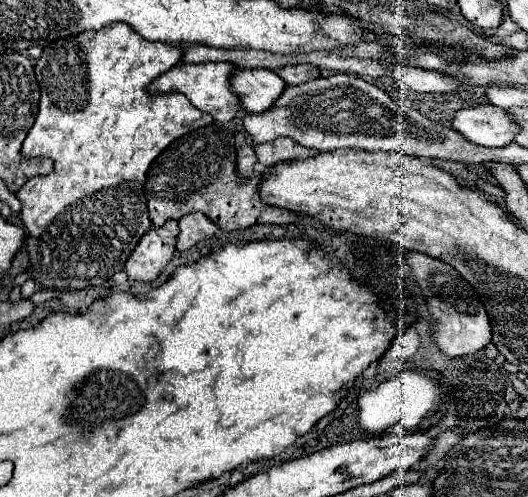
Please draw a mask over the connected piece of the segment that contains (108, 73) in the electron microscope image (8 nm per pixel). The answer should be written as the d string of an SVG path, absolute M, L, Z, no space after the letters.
M110 23L100 31L84 31L76 37L50 43L36 61L40 83L40 111L22 145L22 157L50 157L54 171L30 179L16 197L22 201L20 221L26 227L26 251L30 255L32 279L54 291L80 291L104 285L124 263L140 237L152 227L144 199L144 179L150 163L178 137L212 123L212 117L192 107L180 95L150 95L148 85L172 65L180 63L184 51L166 43L142 39L130 25Z

